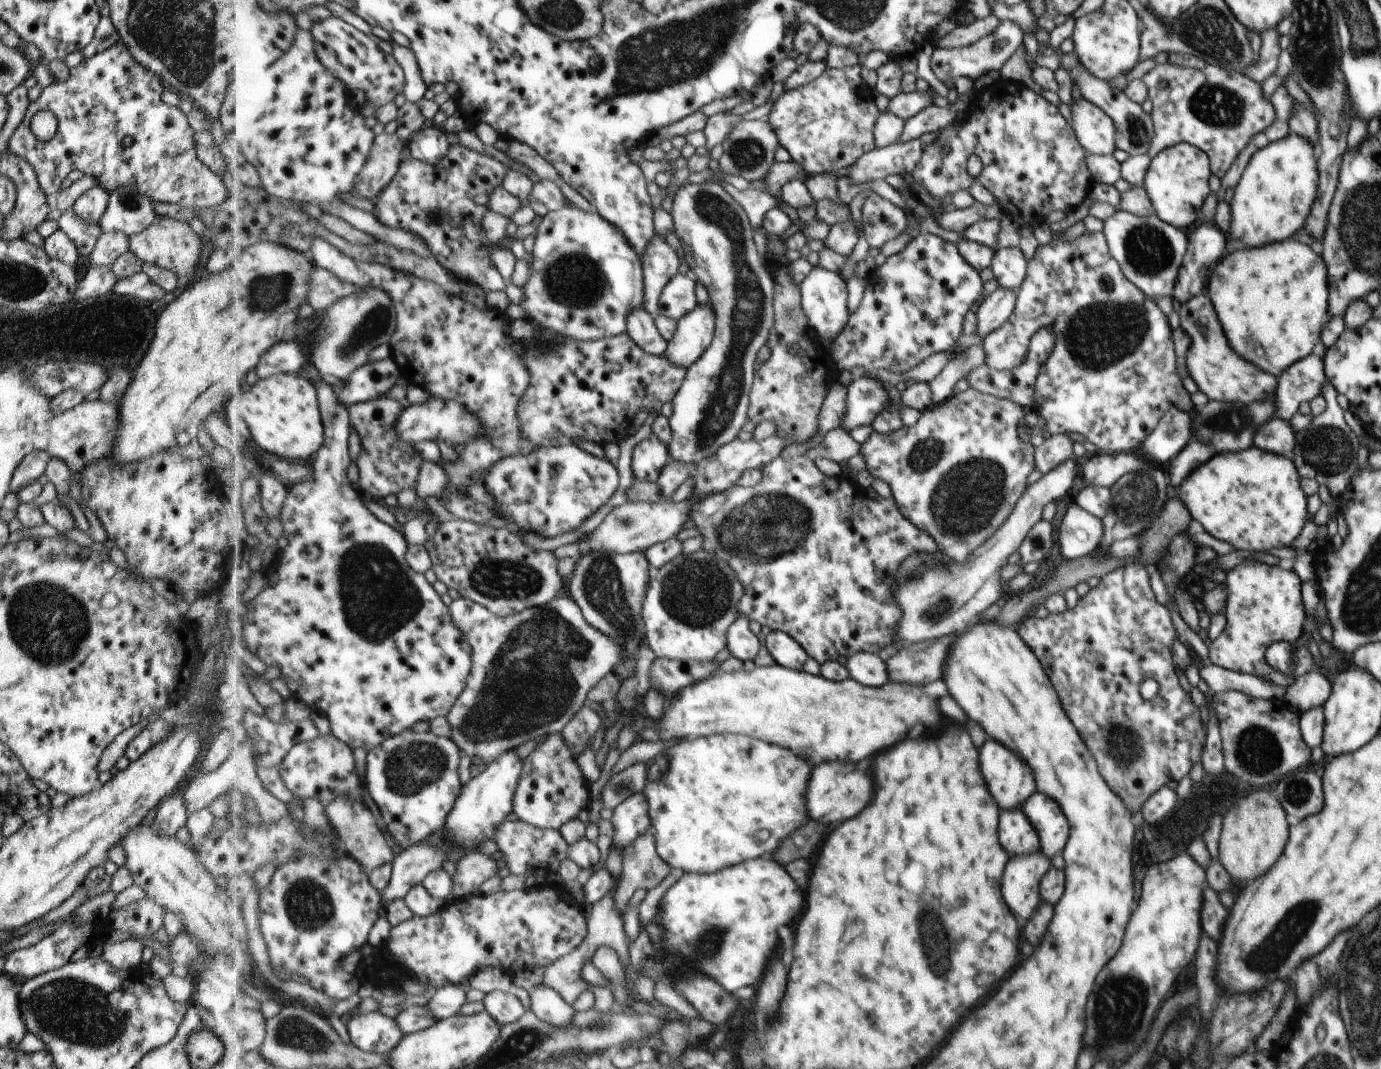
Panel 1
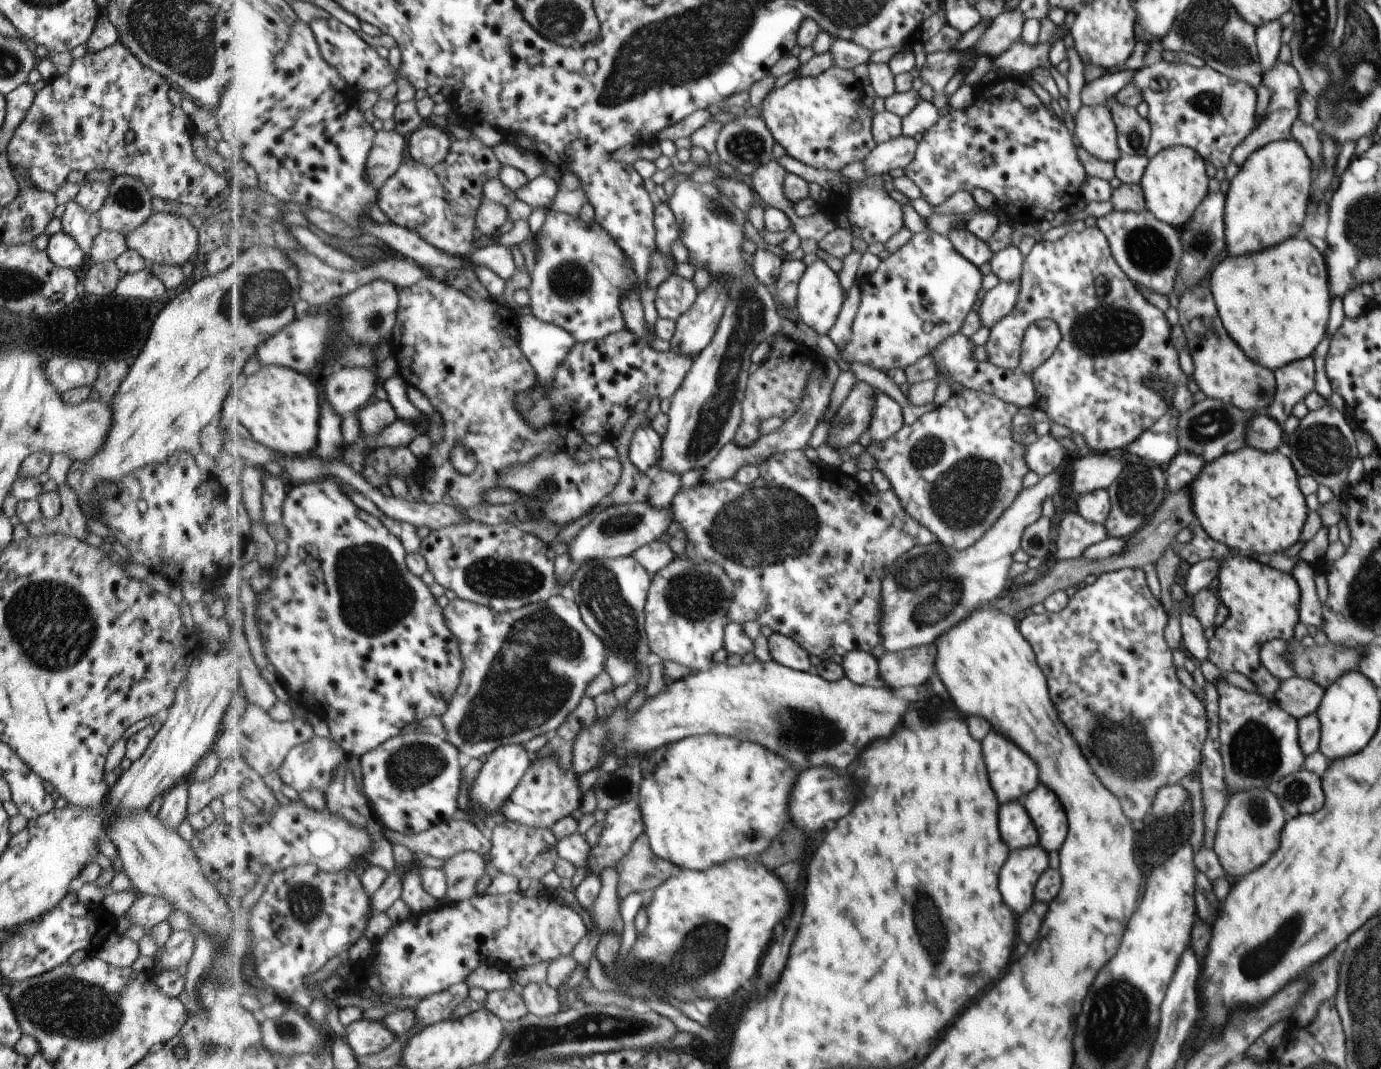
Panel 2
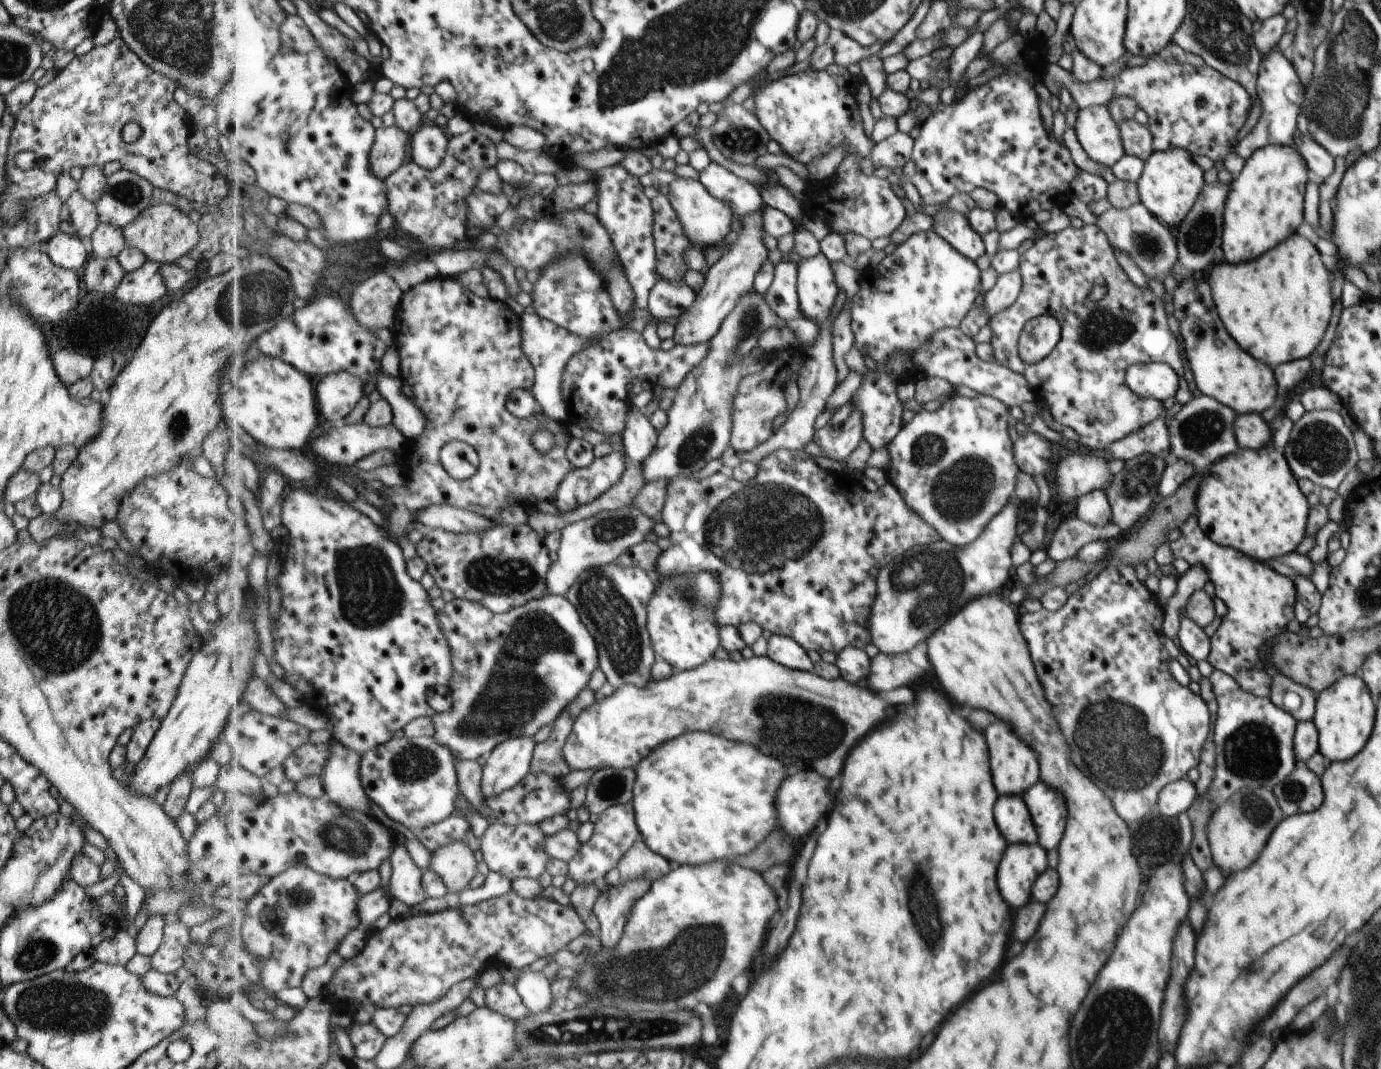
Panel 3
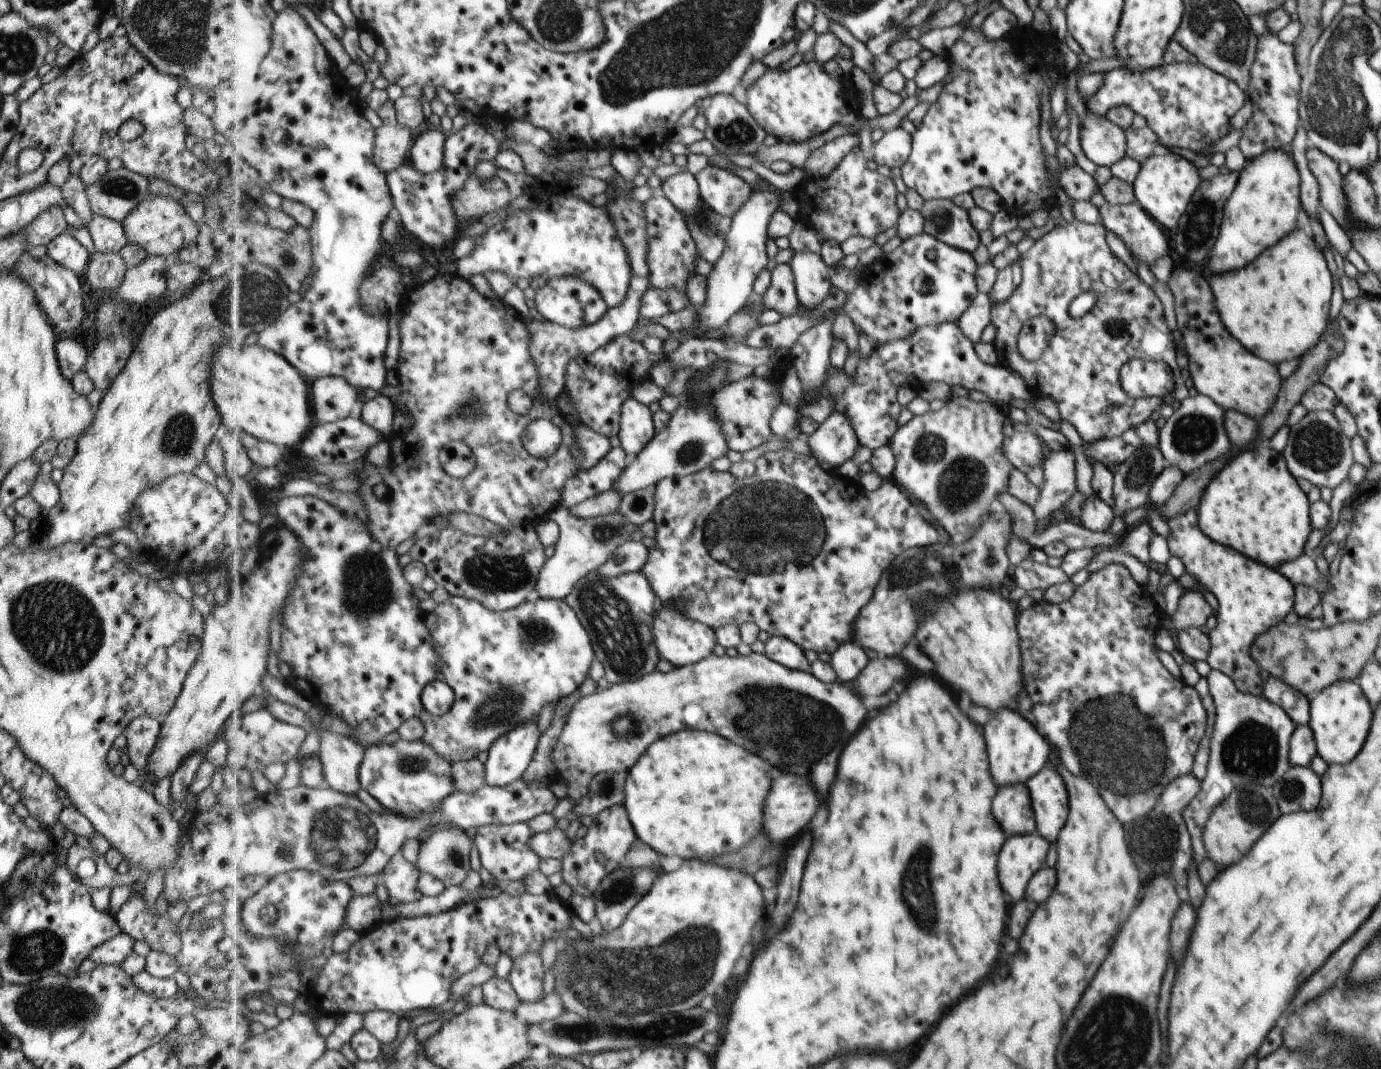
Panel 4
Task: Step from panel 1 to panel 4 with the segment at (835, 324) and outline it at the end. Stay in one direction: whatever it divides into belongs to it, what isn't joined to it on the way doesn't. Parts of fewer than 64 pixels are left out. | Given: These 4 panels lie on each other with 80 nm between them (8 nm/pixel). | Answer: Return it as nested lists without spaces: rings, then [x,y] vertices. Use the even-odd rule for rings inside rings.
[[[798,252],[793,254],[789,264],[793,267],[800,304],[810,310],[823,304],[833,290],[833,269],[825,262],[823,255]]]

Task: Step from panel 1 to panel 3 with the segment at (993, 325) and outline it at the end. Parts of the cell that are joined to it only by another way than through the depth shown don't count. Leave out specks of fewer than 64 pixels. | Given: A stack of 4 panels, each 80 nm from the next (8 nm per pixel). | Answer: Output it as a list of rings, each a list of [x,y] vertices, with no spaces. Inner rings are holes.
[[[1017,268],[1008,273],[999,273],[995,284],[984,292],[981,308],[991,319],[995,313],[1008,307],[1017,298],[1021,277]]]

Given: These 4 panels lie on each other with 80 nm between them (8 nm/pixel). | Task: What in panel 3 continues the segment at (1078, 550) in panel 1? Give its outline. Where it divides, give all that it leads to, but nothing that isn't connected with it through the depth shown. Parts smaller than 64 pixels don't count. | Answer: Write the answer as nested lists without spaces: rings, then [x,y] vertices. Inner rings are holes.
[[[1068,517],[1061,521],[1056,528],[1050,543],[1045,548],[1046,556],[1051,560],[1074,560],[1076,552],[1087,543],[1109,541],[1113,536],[1119,536],[1120,530],[1110,524],[1092,527],[1079,518]]]

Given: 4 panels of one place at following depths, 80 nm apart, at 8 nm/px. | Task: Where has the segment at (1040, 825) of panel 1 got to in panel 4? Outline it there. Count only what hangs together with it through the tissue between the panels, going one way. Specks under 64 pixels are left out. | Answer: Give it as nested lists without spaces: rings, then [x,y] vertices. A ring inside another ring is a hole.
[[[1049,762],[1025,782],[1025,788],[1034,812],[1036,833],[1055,843],[1057,832],[1067,818],[1067,794],[1059,774]]]

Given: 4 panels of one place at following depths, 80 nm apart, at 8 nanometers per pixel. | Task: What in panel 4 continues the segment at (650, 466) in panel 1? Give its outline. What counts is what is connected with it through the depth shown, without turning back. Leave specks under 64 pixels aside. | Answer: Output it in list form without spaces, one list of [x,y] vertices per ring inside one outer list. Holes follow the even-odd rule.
[[[634,397],[627,399],[622,406],[621,427],[619,434],[621,446],[626,450],[630,459],[643,454],[646,446],[654,440],[657,434],[653,412]]]

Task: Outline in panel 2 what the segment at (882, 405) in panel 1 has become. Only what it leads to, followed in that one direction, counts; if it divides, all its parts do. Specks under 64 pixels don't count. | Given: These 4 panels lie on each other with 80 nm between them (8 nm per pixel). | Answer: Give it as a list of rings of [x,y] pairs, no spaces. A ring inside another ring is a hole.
[[[857,381],[831,420],[826,444],[835,450],[848,450],[859,436],[870,430],[877,391],[867,381]]]

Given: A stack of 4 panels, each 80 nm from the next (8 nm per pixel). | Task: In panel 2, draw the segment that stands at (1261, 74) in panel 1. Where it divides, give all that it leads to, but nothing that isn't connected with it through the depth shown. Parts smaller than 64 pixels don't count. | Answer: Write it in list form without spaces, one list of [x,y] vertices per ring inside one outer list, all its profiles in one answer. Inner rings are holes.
[[[1279,20],[1268,22],[1255,29],[1257,58],[1262,74],[1272,69],[1277,61],[1281,31]]]

